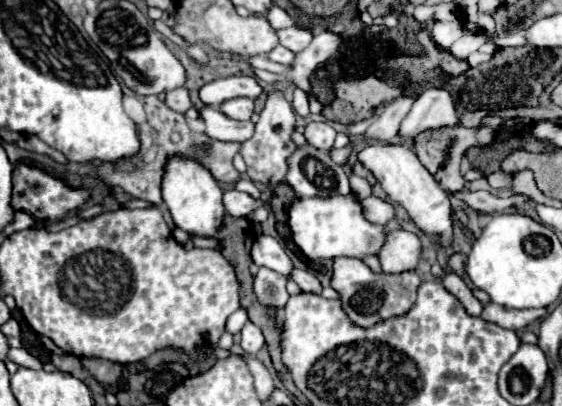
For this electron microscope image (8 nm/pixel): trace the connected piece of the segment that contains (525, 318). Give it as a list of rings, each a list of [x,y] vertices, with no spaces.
[[[486,304],[482,318],[488,322],[494,322],[502,328],[508,330],[522,330],[526,328],[530,322],[542,318],[546,314],[546,308],[538,308],[538,310],[512,310],[512,308],[504,308],[500,304]]]

